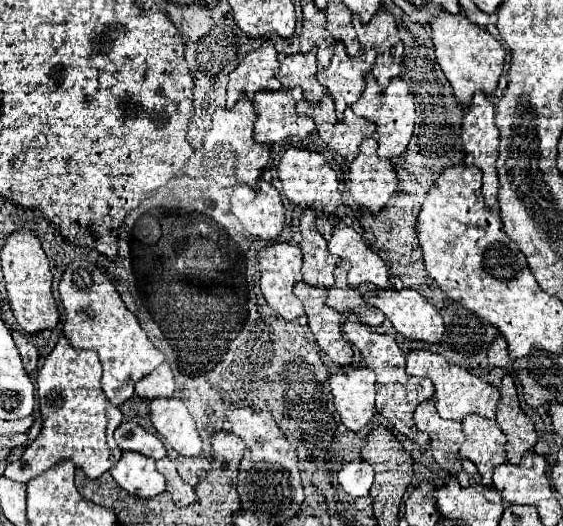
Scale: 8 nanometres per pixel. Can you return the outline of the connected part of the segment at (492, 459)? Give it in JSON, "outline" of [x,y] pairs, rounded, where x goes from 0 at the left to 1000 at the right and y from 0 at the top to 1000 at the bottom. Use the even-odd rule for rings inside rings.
{"outline":[[[831,789],[821,800],[828,838],[817,850],[817,869],[835,873],[856,907],[856,918],[874,926],[877,888],[899,880],[899,827],[877,797]]]}

